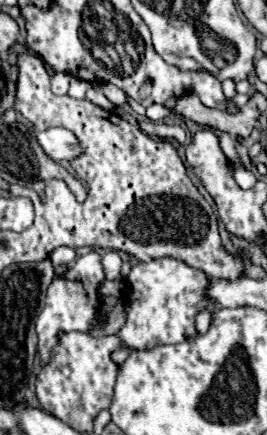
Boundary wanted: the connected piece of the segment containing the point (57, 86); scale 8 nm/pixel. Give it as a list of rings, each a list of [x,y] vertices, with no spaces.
[[[54,73],[52,75],[52,91],[56,95],[66,95],[68,81],[70,81],[70,75],[68,73]]]

